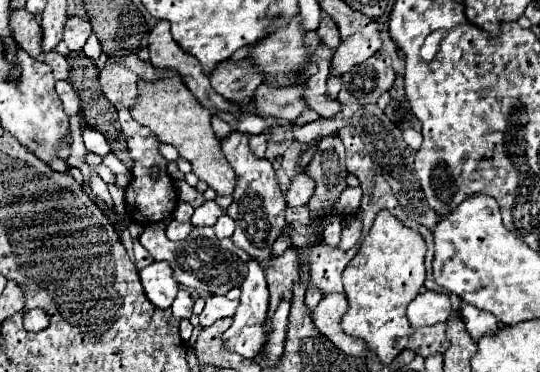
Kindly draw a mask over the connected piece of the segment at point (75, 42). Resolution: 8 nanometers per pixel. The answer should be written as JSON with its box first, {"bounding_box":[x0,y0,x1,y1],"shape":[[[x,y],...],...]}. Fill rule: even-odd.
{"bounding_box":[64,16,92,52],"shape":[[[70,16],[64,26],[64,42],[70,48],[70,52],[80,52],[86,38],[90,36],[90,32],[92,32],[92,28],[90,28],[88,18]]]}

